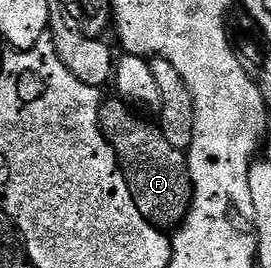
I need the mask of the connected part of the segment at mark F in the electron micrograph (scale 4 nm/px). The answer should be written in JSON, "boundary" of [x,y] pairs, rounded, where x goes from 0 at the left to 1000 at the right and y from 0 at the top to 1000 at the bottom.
{"boundary":[[[413,358],[365,392],[362,459],[428,567],[435,619],[472,687],[472,716],[487,716],[502,776],[517,776],[531,821],[613,866],[679,825],[716,754],[701,597],[690,563],[620,537],[594,466],[568,459],[565,470],[491,422],[509,429],[450,366]]]}

